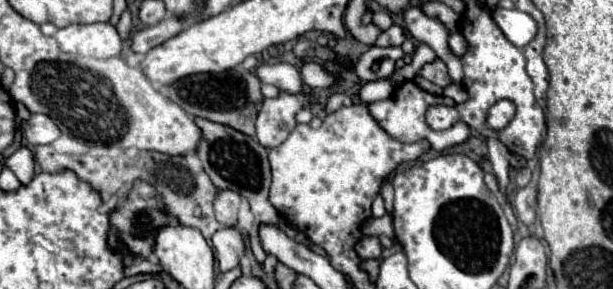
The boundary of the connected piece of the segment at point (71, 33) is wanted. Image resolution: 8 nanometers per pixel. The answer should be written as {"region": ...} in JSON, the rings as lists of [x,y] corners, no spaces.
{"region":[[[76,23],[58,29],[54,35],[66,53],[78,53],[84,57],[108,59],[120,55],[122,39],[112,23]]]}

